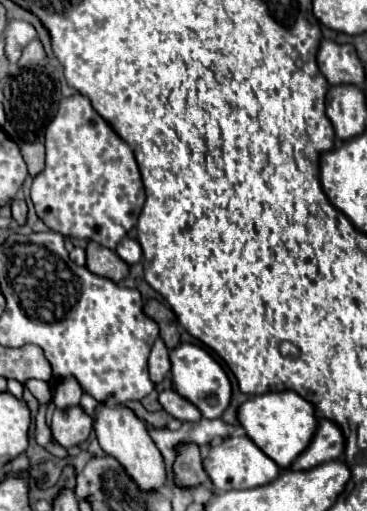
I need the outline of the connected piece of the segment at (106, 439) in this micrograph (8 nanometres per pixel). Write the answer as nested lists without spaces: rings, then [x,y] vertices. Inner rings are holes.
[[[99,405],[97,413],[95,413],[95,433],[97,433],[101,449],[123,465],[127,475],[135,481],[135,485],[141,491],[157,491],[165,485],[165,481],[167,481],[165,459],[163,459],[161,451],[155,447],[153,439],[149,437],[145,423],[141,419],[137,419],[131,409],[127,409],[123,405],[117,405],[117,407]]]

